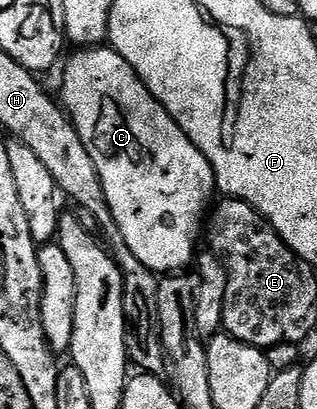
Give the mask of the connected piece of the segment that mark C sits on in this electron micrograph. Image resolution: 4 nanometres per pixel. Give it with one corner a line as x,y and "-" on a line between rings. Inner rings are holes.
94,46
84,50
74,51
74,56
69,61
66,59
65,77
61,80
61,96
60,103
63,105
68,117
73,121
73,125
77,128
79,138
83,138
83,146
87,146
87,154
91,154
91,162
95,162
95,170
99,170
99,182
103,182
103,194
107,198
107,206
111,210
111,214
115,218
115,222
119,226
119,230
123,234
127,246
131,250
131,254
135,254
135,258
139,258
139,262
143,262
143,266
147,266
158,274
177,274
194,263
195,257
198,255
197,239
202,239
203,225
207,220
207,213
210,211
211,203
209,199
215,196
217,192
217,179
213,173
211,162
207,162
207,158
195,146
195,142
191,142
191,138
187,138
187,134
183,134
183,130
179,130
179,126
171,118
171,114
167,114
167,110
161,103
150,94
147,86
143,86
143,82
135,74
135,70
131,70
131,66
127,66
127,62
122,58
111,46

